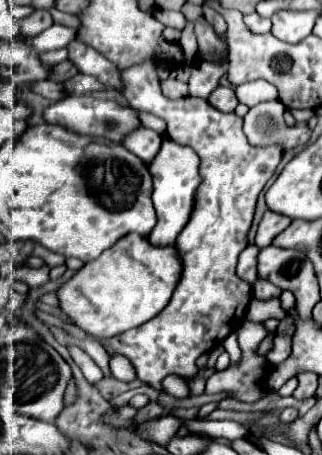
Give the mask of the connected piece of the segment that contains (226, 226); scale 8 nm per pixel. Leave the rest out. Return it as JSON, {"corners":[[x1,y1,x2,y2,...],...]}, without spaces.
{"corners":[[122,71,122,83,122,95,132,109,142,109,164,119,168,137,192,147,200,155,202,183,194,195,190,221,176,239,184,269,172,301,154,319,104,343,108,353,122,353,134,363,142,383,160,391,162,379,170,373,180,377,196,375,196,359,202,353,210,353,244,323,252,287,236,277,236,261,248,245,246,233,254,217,258,193,278,167,282,149,278,145,252,147,242,131,242,117,234,111,224,113,206,99,190,95,176,101,168,97,146,97,146,87,130,87,130,71]]}

